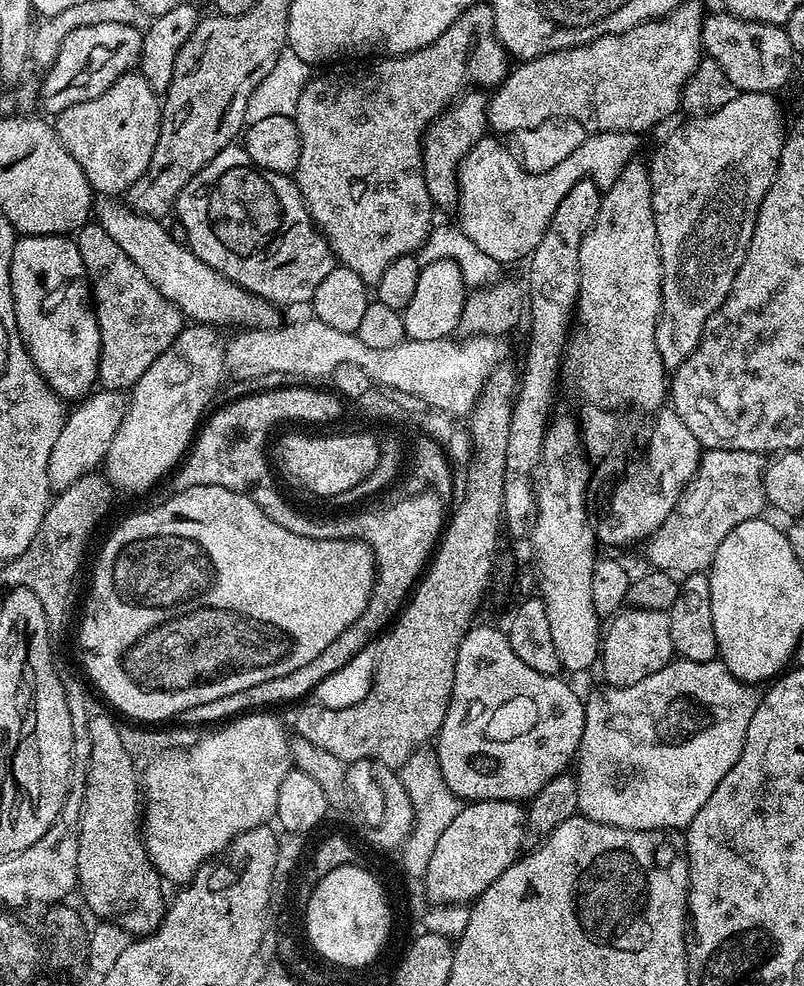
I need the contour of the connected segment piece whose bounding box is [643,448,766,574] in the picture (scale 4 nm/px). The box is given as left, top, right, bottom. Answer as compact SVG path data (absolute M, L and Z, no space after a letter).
M721 448L707 449L701 455L700 465L692 481L688 483L680 501L670 510L670 518L658 526L653 536L649 536L643 545L644 552L653 569L673 574L689 572L708 572L714 562L714 554L718 554L718 546L722 546L722 538L734 530L734 526L742 526L742 522L757 519L760 512L766 508L764 498L764 470L766 456L763 452L750 450L722 450Z

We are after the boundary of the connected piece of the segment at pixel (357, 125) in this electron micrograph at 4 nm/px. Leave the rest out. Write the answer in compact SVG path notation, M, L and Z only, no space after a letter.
M488 2L470 6L442 38L417 52L409 56L384 56L376 62L373 68L361 72L313 75L306 90L302 90L302 98L298 98L294 117L300 135L300 157L294 173L296 189L302 194L313 225L324 235L337 261L354 270L369 286L379 282L394 258L419 253L434 227L434 205L424 185L420 157L424 131L465 90L495 89L510 71L510 57L496 37L492 5Z

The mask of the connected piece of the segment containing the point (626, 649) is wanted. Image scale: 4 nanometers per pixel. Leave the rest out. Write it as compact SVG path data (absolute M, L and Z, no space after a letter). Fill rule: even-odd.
M632 606L617 612L609 624L612 625L609 628L607 625L603 633L598 657L598 668L604 671L604 684L613 684L615 688L634 686L634 682L642 682L642 678L651 677L674 658L667 612Z

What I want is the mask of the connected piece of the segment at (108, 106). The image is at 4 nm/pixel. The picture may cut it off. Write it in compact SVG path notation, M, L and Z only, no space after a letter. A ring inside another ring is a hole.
M129 74L119 76L110 90L98 94L98 98L78 102L78 106L70 106L59 112L55 117L54 127L57 138L62 146L66 146L70 158L74 158L78 166L82 166L82 174L86 174L93 193L104 198L116 198L127 193L128 188L134 186L134 182L138 182L142 174L146 174L150 166L150 154L154 154L154 146L158 142L161 111L162 100L158 93L144 81L143 76Z

